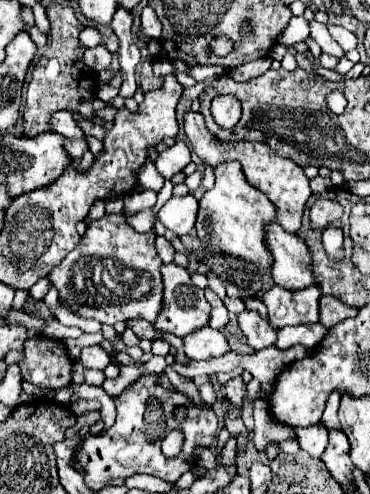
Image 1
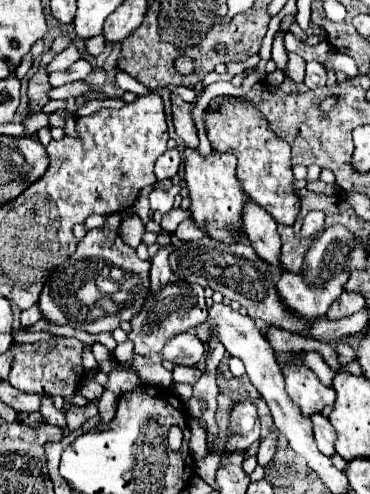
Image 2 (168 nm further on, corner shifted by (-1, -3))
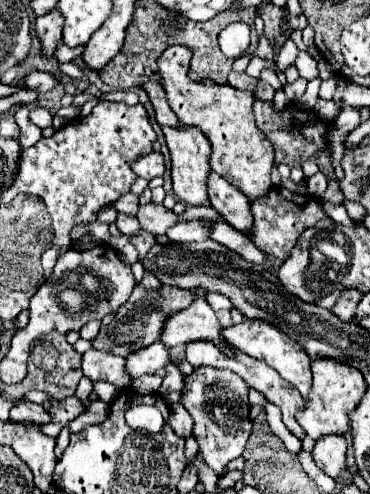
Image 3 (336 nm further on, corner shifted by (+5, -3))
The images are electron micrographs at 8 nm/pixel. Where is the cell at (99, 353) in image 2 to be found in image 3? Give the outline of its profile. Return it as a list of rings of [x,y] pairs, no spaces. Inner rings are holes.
[[[89,349],[87,353],[83,353],[81,369],[83,369],[83,375],[91,379],[91,383],[107,381],[121,389],[131,385],[129,375],[125,377],[125,359],[117,355],[109,355],[105,351]]]

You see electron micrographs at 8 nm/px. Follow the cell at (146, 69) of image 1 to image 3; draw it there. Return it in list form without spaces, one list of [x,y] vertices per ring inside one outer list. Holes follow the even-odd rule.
[[[137,1],[135,3],[135,11],[133,11],[133,21],[129,23],[129,29],[125,31],[125,43],[121,47],[121,53],[117,53],[107,67],[99,73],[101,81],[113,89],[135,89],[139,87],[139,83],[145,83],[145,79],[149,81],[159,81],[157,75],[157,57],[169,47],[169,45],[189,45],[189,49],[193,51],[193,69],[189,69],[189,77],[193,81],[201,81],[201,79],[211,79],[215,83],[227,83],[227,73],[231,71],[231,65],[235,59],[225,57],[219,51],[219,43],[217,43],[217,35],[223,27],[227,27],[229,23],[235,21],[243,21],[247,23],[253,33],[251,33],[251,45],[244,52],[244,55],[252,56],[253,51],[257,49],[257,35],[255,35],[255,27],[253,27],[253,19],[255,15],[239,15],[235,11],[235,5],[231,5],[231,9],[227,13],[221,13],[217,17],[213,17],[207,23],[189,23],[189,19],[177,19],[177,15],[169,15],[169,11],[161,11],[161,7],[157,7],[155,3],[145,3],[145,1]]]

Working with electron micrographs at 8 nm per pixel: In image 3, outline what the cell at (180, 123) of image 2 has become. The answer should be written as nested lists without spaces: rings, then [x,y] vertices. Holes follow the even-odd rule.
[[[173,45],[165,49],[157,59],[161,85],[165,91],[161,91],[159,83],[153,81],[141,83],[141,89],[147,91],[149,101],[155,109],[157,123],[161,127],[165,125],[179,127],[181,121],[199,127],[211,143],[211,157],[209,157],[211,169],[217,171],[221,177],[225,177],[231,185],[241,189],[249,199],[255,201],[257,197],[265,197],[271,189],[271,167],[275,159],[273,159],[273,145],[265,139],[263,131],[255,125],[253,93],[239,91],[229,85],[203,85],[199,81],[191,81],[187,77],[189,61],[191,61],[191,49],[185,45]],[[169,107],[175,111],[179,119],[173,115]]]

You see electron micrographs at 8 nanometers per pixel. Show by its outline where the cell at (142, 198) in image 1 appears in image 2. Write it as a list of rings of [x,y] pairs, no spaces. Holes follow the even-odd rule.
[[[173,185],[171,191],[165,191],[165,189],[153,189],[151,195],[149,195],[149,205],[153,211],[161,211],[161,213],[167,213],[171,207],[173,207],[173,199],[175,195],[180,193],[181,187],[179,185]]]

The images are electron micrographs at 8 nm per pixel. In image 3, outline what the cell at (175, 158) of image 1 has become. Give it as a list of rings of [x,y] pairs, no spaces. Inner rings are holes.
[[[151,151],[149,155],[143,155],[143,157],[137,157],[133,163],[133,173],[137,177],[143,177],[143,179],[153,179],[153,177],[161,177],[163,171],[165,171],[165,161],[163,161],[163,155],[157,153],[157,151]]]

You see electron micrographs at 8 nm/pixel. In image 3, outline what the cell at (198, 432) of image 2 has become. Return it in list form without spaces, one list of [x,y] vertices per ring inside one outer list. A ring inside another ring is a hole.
[[[171,403],[169,405],[169,411],[171,411],[171,415],[169,415],[167,423],[173,427],[173,431],[179,437],[189,437],[191,435],[191,429],[193,429],[193,419],[185,411],[185,407],[181,407],[181,403]]]

